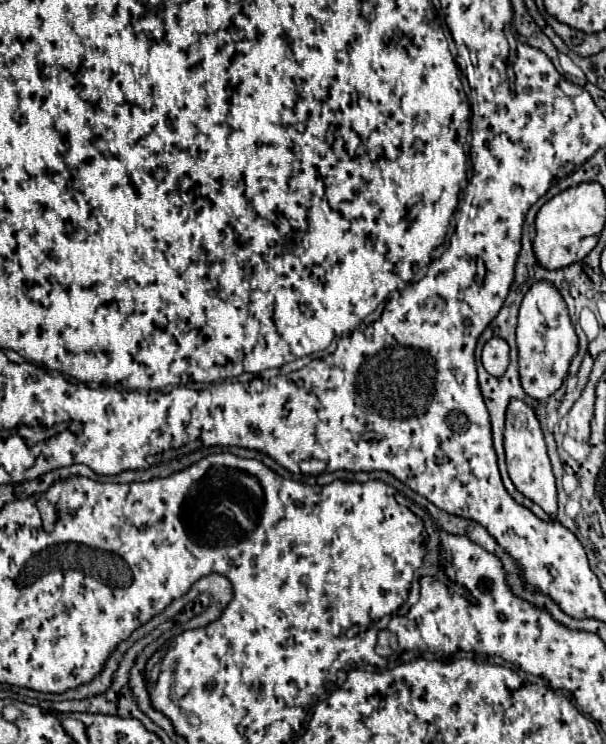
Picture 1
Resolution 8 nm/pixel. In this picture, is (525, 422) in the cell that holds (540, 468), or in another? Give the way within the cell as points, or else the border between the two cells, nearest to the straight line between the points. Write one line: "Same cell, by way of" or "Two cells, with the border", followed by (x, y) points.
Same cell, by way of (538, 454), (528, 438)

